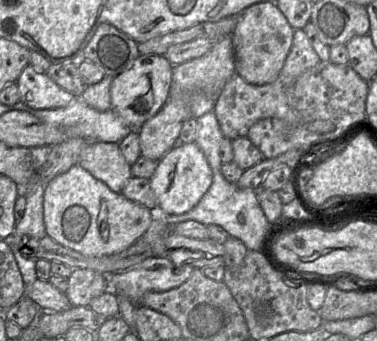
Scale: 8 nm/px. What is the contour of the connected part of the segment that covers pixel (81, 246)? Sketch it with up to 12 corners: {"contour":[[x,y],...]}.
{"contour":[[78,164],[44,191],[47,235],[86,256],[124,251],[157,213]]}

